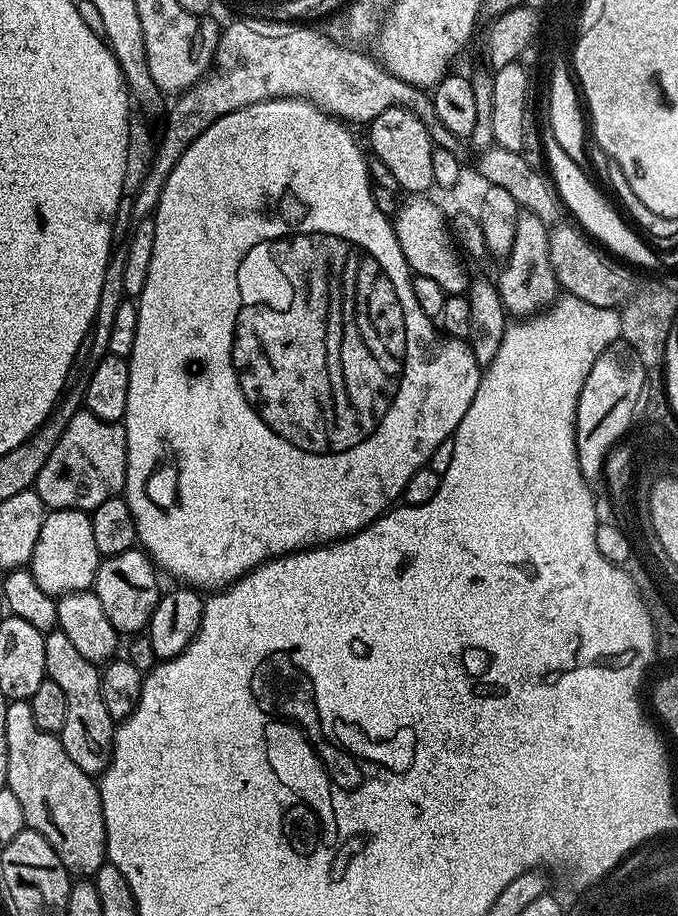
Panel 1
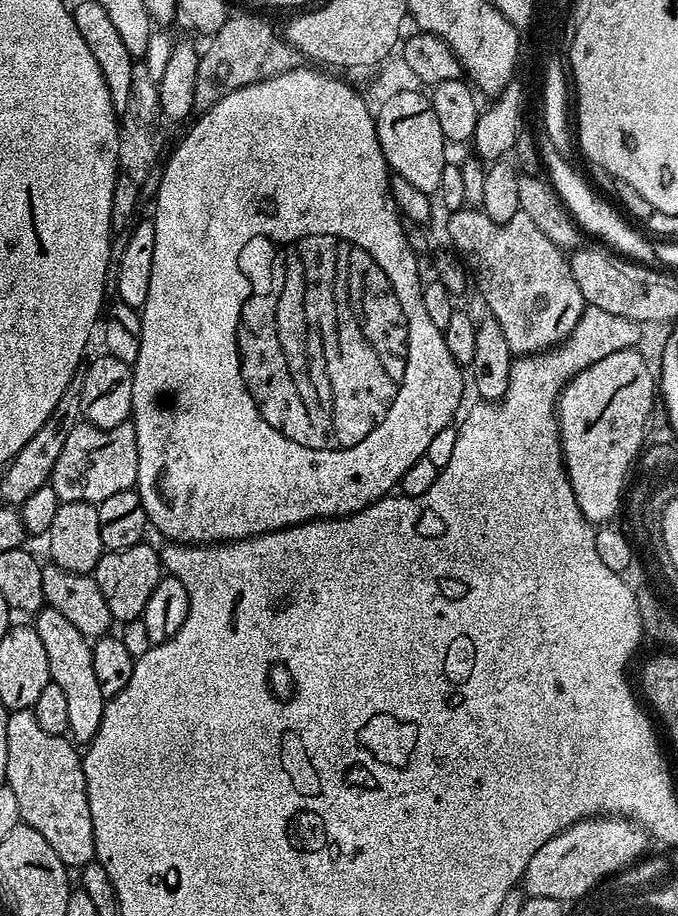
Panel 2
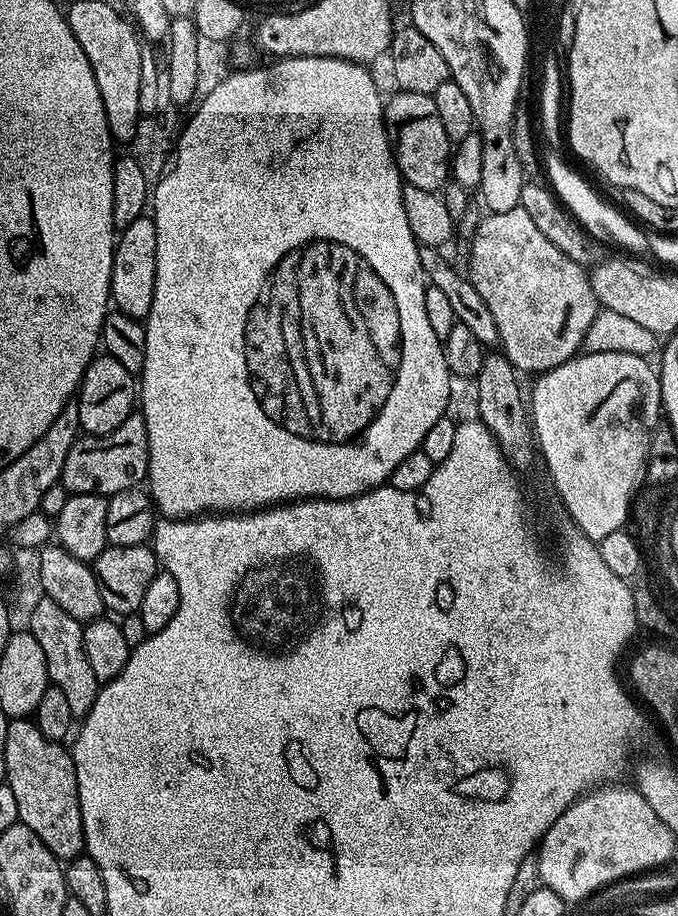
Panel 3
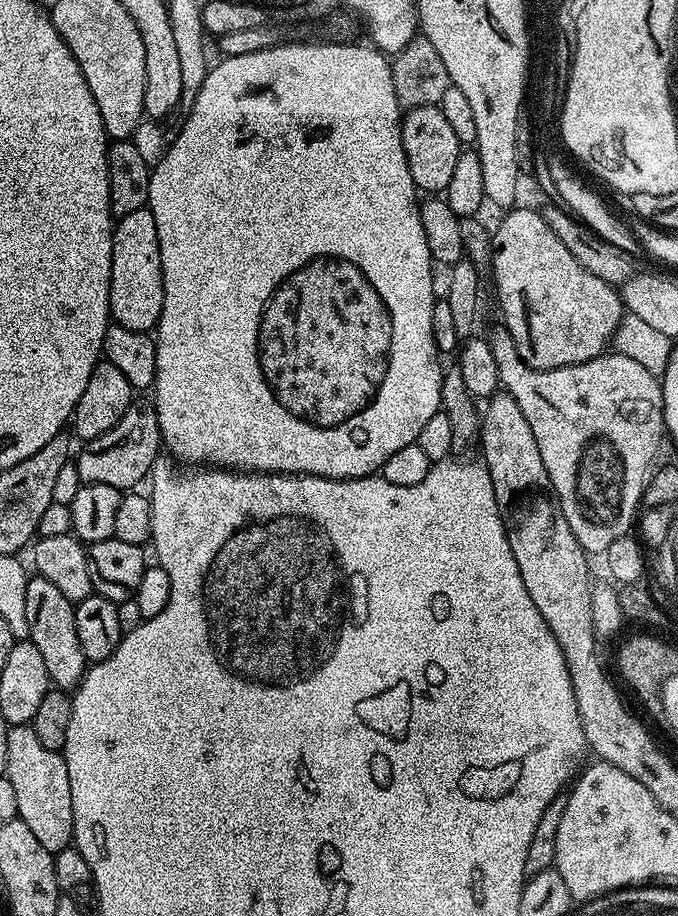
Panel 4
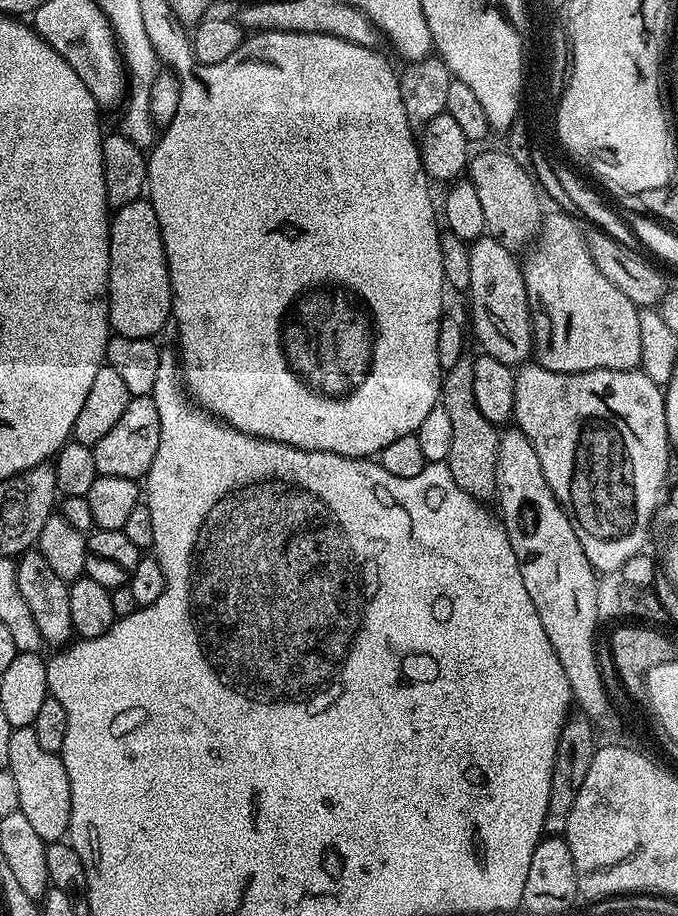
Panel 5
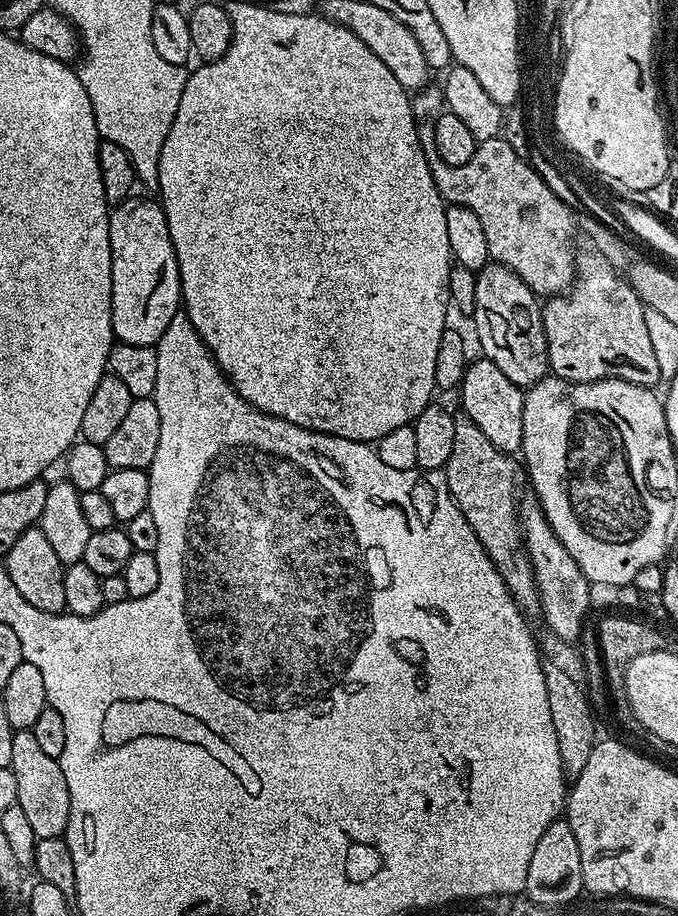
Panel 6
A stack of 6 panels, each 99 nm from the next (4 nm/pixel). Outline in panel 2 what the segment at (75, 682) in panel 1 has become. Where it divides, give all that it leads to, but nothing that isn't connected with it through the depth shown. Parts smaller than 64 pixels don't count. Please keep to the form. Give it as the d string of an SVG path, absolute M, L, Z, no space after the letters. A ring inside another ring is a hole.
M47 606L35 614L34 627L46 650L46 662L50 662L51 683L62 686L66 693L66 714L70 718L68 736L77 745L87 746L98 730L98 722L102 722L106 703L106 697L98 687L98 678L94 674L92 644L87 636L75 629L62 614L58 614L58 610Z

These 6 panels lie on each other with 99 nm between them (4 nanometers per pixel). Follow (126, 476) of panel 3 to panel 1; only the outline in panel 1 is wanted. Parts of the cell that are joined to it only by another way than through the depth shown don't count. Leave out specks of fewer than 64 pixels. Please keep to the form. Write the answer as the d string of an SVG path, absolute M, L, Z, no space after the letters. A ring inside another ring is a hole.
M81 410L70 418L66 430L62 431L58 444L46 459L36 478L34 491L40 495L45 509L77 508L79 512L91 513L93 508L102 506L110 498L120 496L126 482L126 430L123 423L103 420L92 412Z

